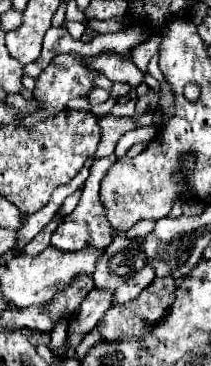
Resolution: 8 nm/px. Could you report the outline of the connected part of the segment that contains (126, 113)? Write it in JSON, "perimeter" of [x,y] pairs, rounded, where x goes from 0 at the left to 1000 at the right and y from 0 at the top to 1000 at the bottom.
{"perimeter":[[[654,265],[616,273],[607,281],[583,287],[540,287],[526,306],[550,320],[621,320],[635,317],[645,301],[645,279],[654,279]]]}

